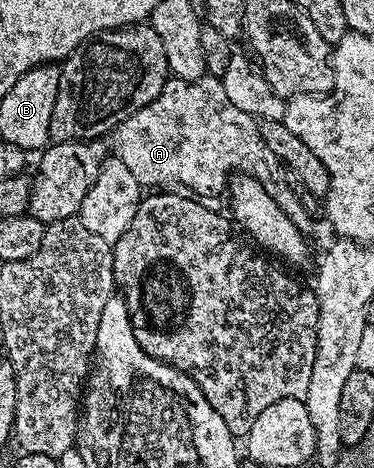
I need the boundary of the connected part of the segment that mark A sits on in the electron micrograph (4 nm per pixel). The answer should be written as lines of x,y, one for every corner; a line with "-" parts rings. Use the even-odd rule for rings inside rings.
205,76
203,78
199,78
196,82
187,82
181,78
173,77
171,80
164,83
162,92
154,99
154,101
150,104
146,104
138,112
134,112
126,120
122,120
122,124
118,124
116,126
115,130
113,130
110,135
110,141
112,141
112,146
110,142
111,153
118,160
122,160
122,164
126,164
126,168
130,168
130,172
134,176
134,180
138,180
141,187
144,188
160,188
163,187
160,186
163,182
165,182
165,184
181,182
186,185
186,187
192,189
196,196
214,197
216,195
223,195
230,181
230,175
233,172
239,172
242,174
249,174
250,177
256,178
257,181
260,182
262,188
264,188
272,198
279,200
281,203
295,203
298,198
297,191
295,189
292,191
291,188
288,187
287,180
280,178
280,172
282,173
282,163
275,158
274,153
270,152
270,150
266,148
266,144
263,142
262,136
260,135
260,127
257,119
252,118
246,112
242,112
239,108
234,108
234,104
230,104
230,99
226,96
226,88
224,87
223,81
219,78

